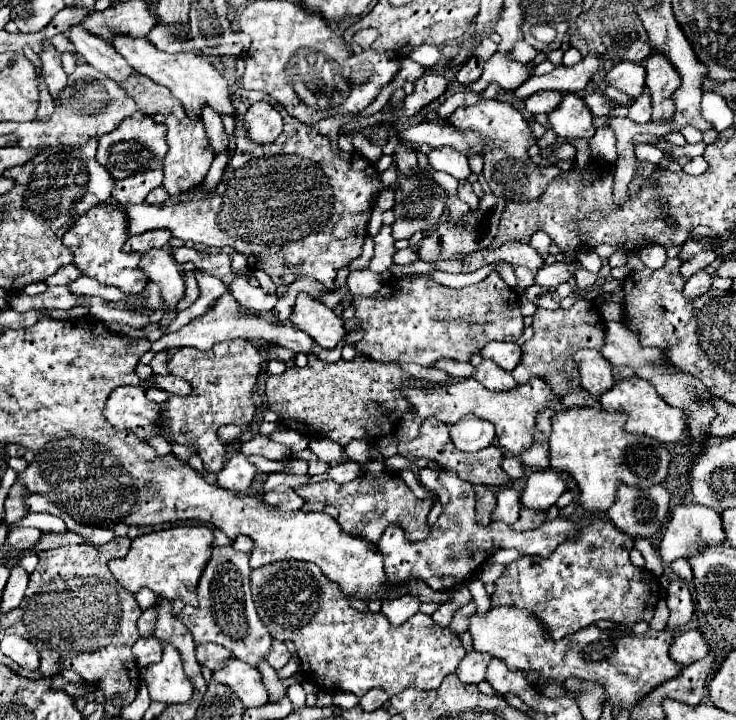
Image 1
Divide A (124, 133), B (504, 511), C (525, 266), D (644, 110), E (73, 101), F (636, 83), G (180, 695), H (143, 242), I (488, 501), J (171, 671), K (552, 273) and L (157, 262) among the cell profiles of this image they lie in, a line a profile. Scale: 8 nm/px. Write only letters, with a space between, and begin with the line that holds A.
A
B
C
D
E
F
G J
H
I
K
L

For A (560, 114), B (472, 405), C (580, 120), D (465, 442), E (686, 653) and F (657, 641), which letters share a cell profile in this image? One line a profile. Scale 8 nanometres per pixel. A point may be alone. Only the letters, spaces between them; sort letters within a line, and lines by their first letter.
A C
B
D
E
F

